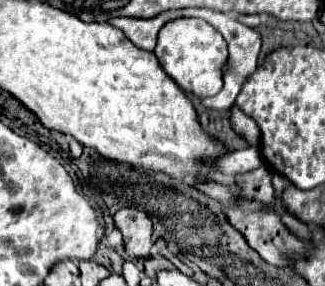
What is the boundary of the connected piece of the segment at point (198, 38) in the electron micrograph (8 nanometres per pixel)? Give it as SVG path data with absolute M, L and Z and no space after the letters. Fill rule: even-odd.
M174 19L166 23L158 35L158 45L154 49L164 71L184 89L196 97L208 97L220 93L224 81L220 69L228 59L228 47L224 37L208 25L204 19Z

